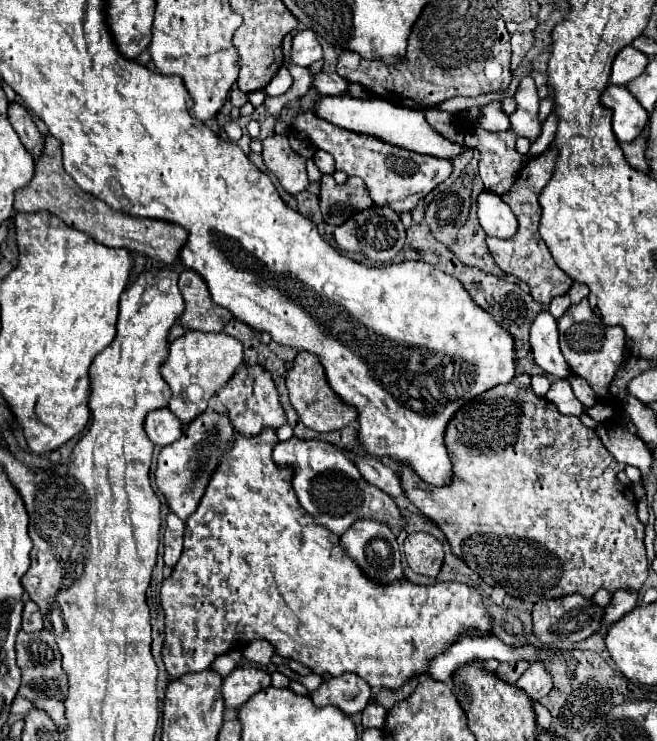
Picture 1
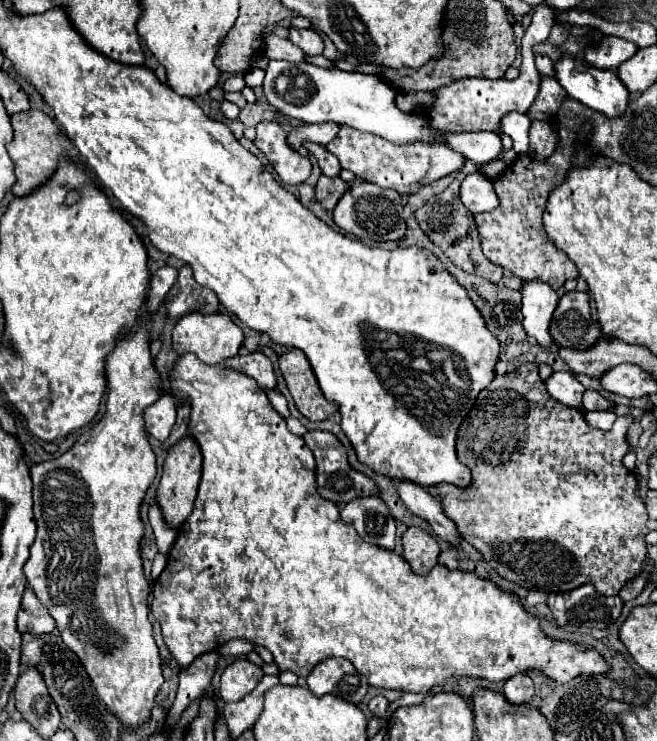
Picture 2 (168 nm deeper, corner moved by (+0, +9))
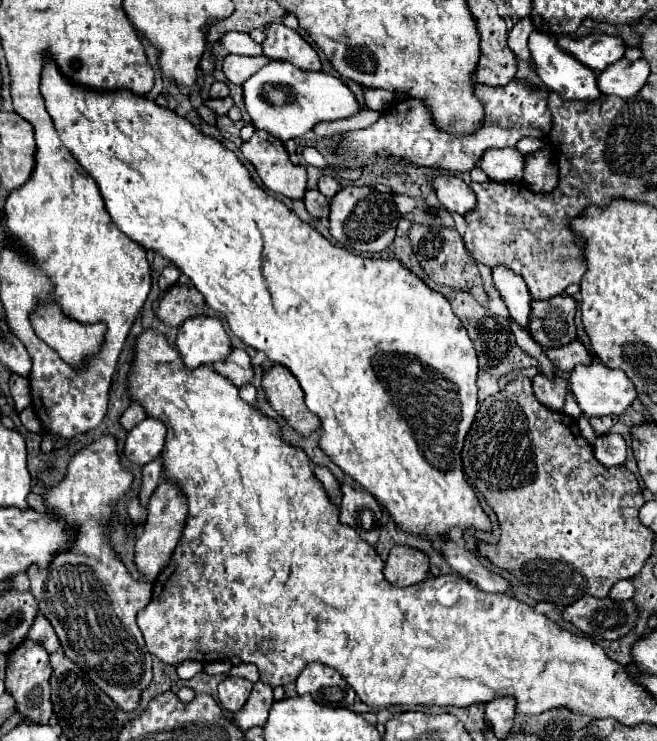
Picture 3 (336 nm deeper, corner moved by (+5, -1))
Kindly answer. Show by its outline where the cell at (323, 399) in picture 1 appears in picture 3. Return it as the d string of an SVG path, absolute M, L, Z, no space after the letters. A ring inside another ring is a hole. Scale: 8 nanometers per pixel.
M274 364L264 374L262 386L274 410L282 414L296 432L308 436L320 428L320 418L312 414L304 404L304 392L298 380L282 364Z

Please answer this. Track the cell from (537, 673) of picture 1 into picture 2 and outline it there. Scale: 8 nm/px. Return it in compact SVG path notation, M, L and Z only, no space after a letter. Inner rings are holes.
M517 674L509 678L503 686L503 696L511 704L527 704L533 696L533 680L527 674Z

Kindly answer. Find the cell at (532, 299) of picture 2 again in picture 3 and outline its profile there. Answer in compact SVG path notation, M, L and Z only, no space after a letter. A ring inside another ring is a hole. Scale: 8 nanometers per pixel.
M494 268L492 276L494 276L494 284L498 292L502 294L510 310L510 318L522 330L528 330L530 312L532 312L532 296L526 282L520 276L514 276L514 272L510 272L508 268Z

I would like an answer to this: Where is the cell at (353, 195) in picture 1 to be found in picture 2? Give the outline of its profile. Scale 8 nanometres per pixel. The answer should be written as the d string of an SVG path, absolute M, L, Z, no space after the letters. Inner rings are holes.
M321 176L315 186L315 198L327 212L331 212L347 188L349 188L349 184L343 182L341 178Z

